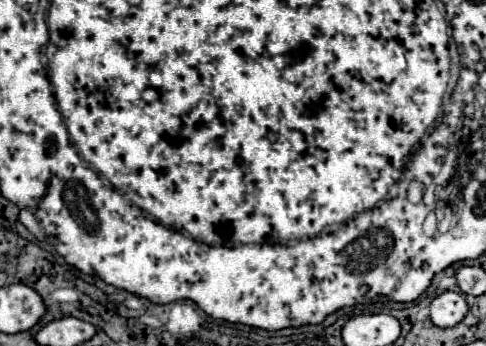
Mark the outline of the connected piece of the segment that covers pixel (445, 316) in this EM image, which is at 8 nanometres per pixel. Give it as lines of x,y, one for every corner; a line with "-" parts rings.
446,291
430,303
430,319
438,327
454,327
464,319
466,313
468,313
468,303
464,295
454,291

